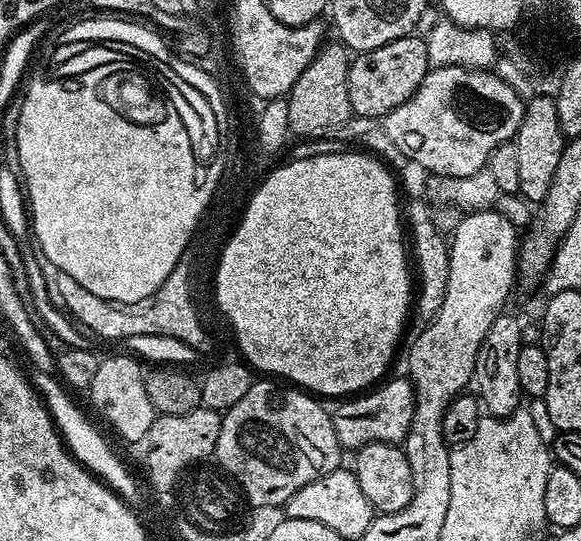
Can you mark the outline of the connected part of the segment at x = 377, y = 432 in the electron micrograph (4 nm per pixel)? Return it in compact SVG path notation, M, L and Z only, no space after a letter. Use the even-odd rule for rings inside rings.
M400 375L393 381L387 381L377 384L371 391L341 400L337 404L340 406L331 410L332 426L345 450L358 451L362 446L375 441L387 445L400 445L404 436L408 434L416 406L416 391L407 376Z

